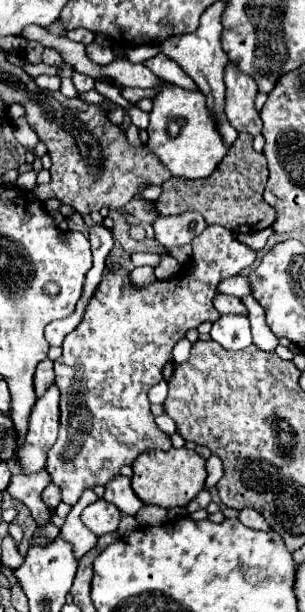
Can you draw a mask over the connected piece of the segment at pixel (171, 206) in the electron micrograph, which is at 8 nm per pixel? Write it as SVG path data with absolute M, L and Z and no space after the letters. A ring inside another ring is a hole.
M239 134L239 138L229 148L229 154L219 164L219 168L205 180L185 180L171 176L161 188L161 196L155 200L157 212L161 216L181 214L185 210L201 212L209 226L223 226L235 234L249 234L259 232L273 224L275 210L269 208L269 204L263 200L265 182L269 176L267 160L263 154L257 154L253 150L253 136L251 134Z

